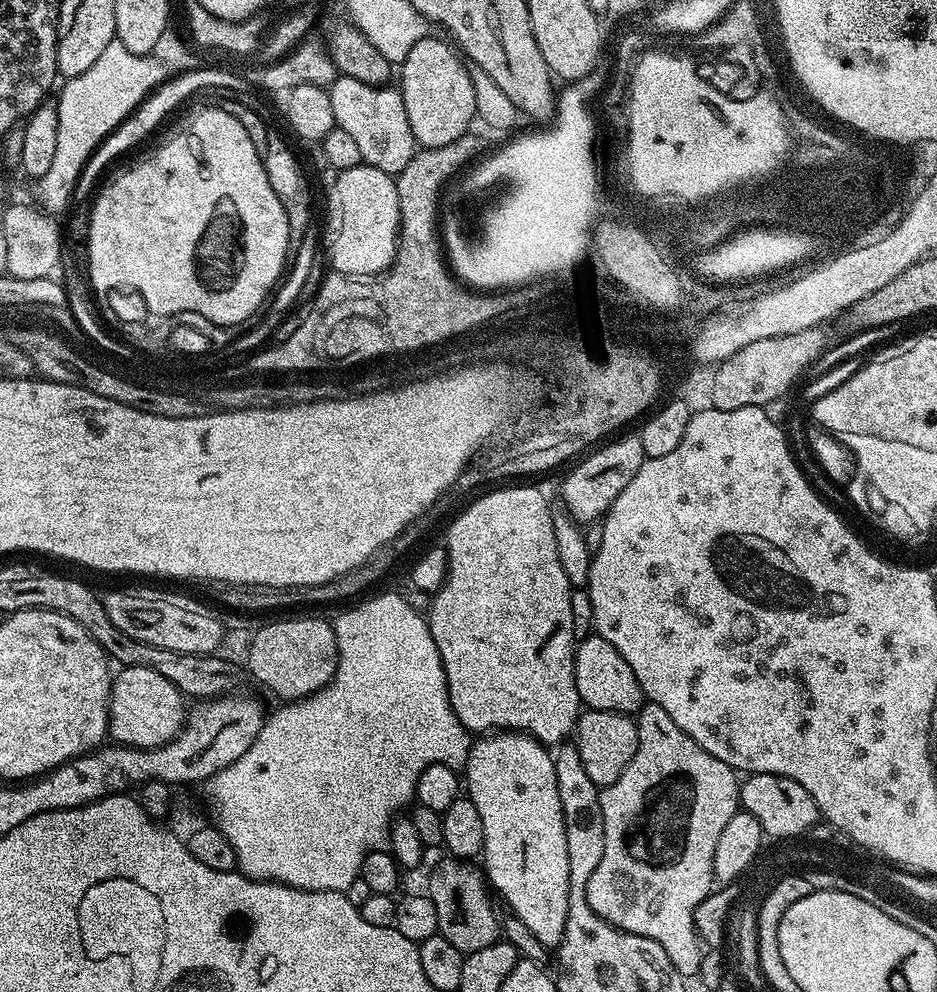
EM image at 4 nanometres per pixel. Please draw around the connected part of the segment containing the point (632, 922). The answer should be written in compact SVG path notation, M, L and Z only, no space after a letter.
M651 702L645 703L638 713L636 729L640 745L634 758L630 758L630 766L626 766L626 770L622 770L622 778L618 778L618 782L600 789L602 826L604 827L606 846L602 846L602 862L598 862L594 874L590 874L590 882L586 884L586 902L590 906L590 910L594 910L594 914L601 916L607 924L614 925L622 932L629 932L635 936L650 938L654 942L658 942L658 946L662 946L662 950L666 950L666 958L670 958L674 970L678 970L680 976L698 975L699 963L702 962L703 954L702 941L696 935L694 910L698 910L701 902L707 898L709 892L713 891L714 846L718 846L718 838L726 827L726 822L730 822L730 818L734 818L734 814L740 808L741 781L738 779L735 768L726 766L726 762L706 754L706 750L702 750L702 746L698 746L698 742L694 742L694 738L690 738L690 734L683 732L674 722L674 718L670 718L670 714L666 714L666 710L662 710L662 706Z

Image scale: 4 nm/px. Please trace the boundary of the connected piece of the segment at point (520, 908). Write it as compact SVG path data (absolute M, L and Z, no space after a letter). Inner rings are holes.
M496 730L473 743L468 764L462 770L467 799L478 806L484 827L482 868L487 883L498 896L500 891L501 898L512 907L511 915L517 916L549 950L564 939L570 894L566 826L552 757L545 745L525 732Z

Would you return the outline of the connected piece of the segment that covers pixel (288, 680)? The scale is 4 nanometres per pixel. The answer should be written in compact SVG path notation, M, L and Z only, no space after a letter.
M288 618L264 625L254 633L247 669L266 688L274 692L278 699L291 702L309 696L324 688L336 675L337 636L335 627L320 618Z

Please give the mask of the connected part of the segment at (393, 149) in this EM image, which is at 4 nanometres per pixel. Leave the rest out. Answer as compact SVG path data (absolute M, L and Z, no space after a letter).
M337 75L328 88L328 93L330 107L334 110L336 127L347 130L354 137L357 146L360 147L364 163L383 172L398 174L406 166L406 162L410 162L410 158L416 155L418 145L410 130L410 118L406 118L406 106L399 87L367 84L358 82L358 78Z

